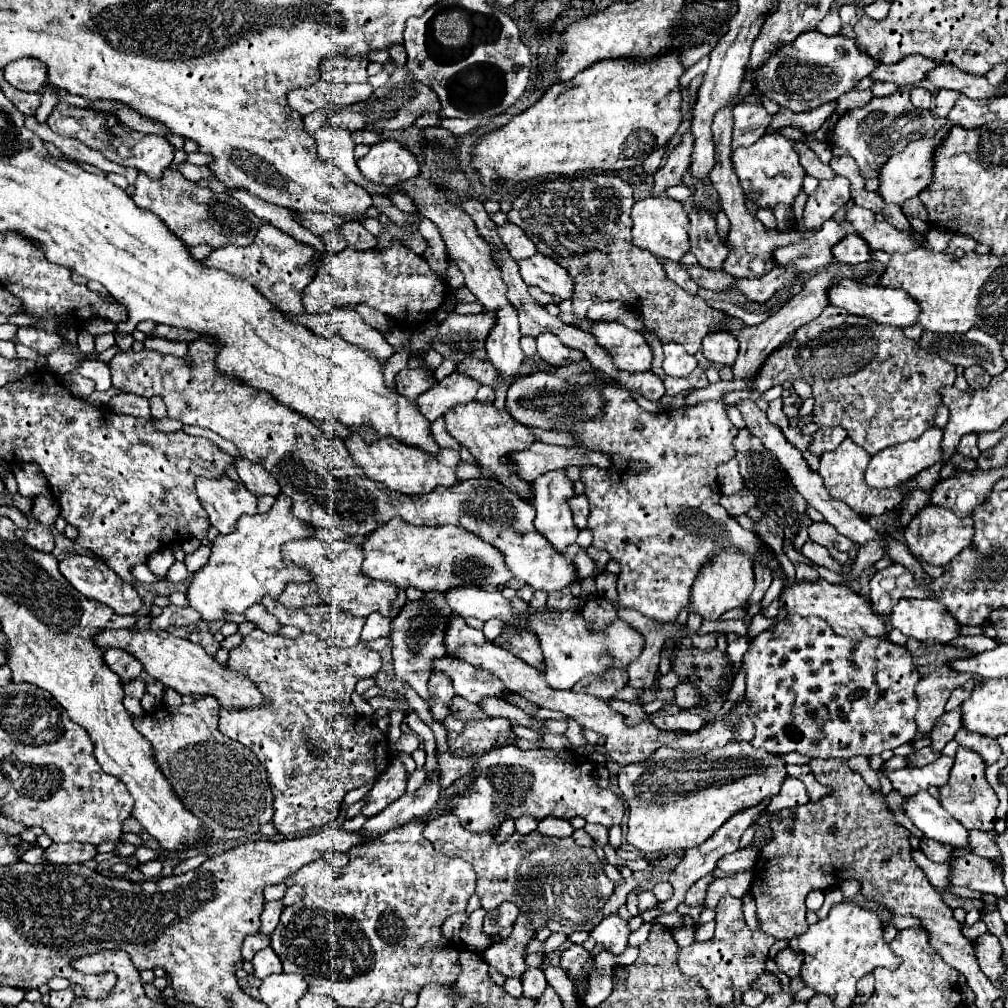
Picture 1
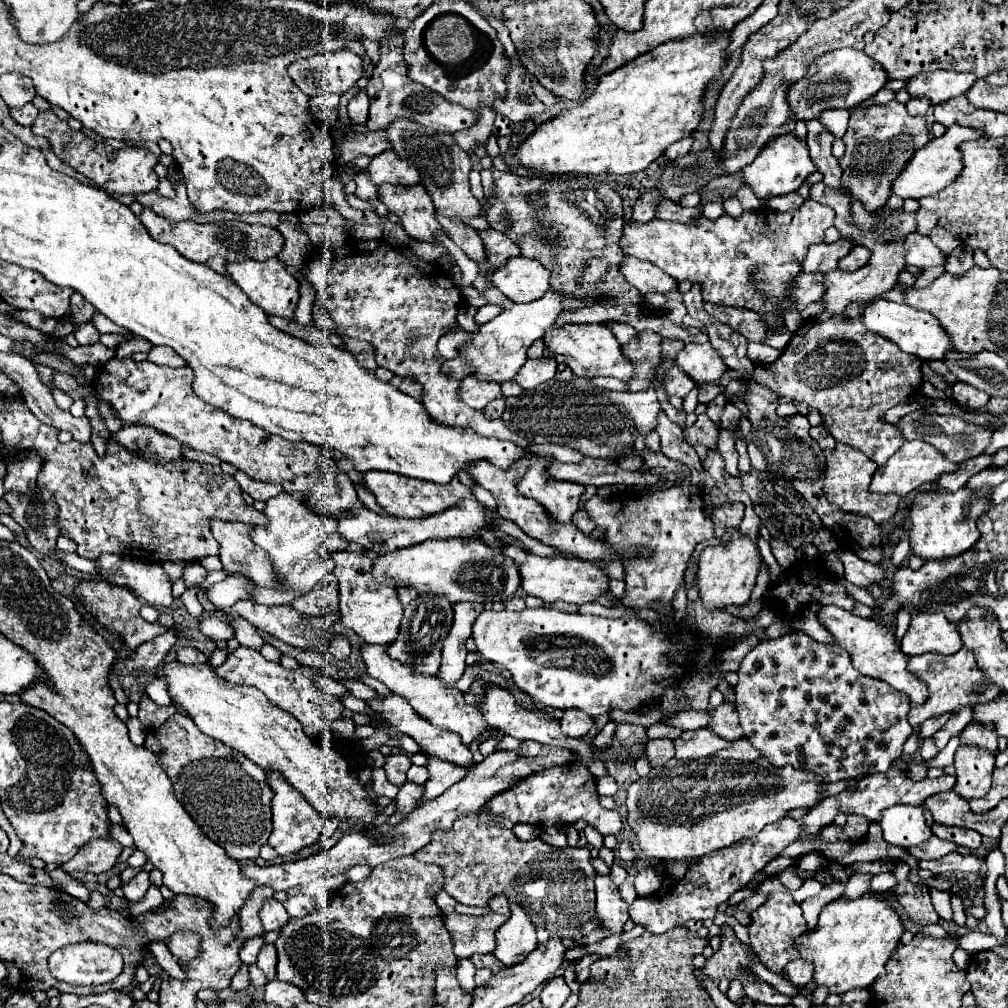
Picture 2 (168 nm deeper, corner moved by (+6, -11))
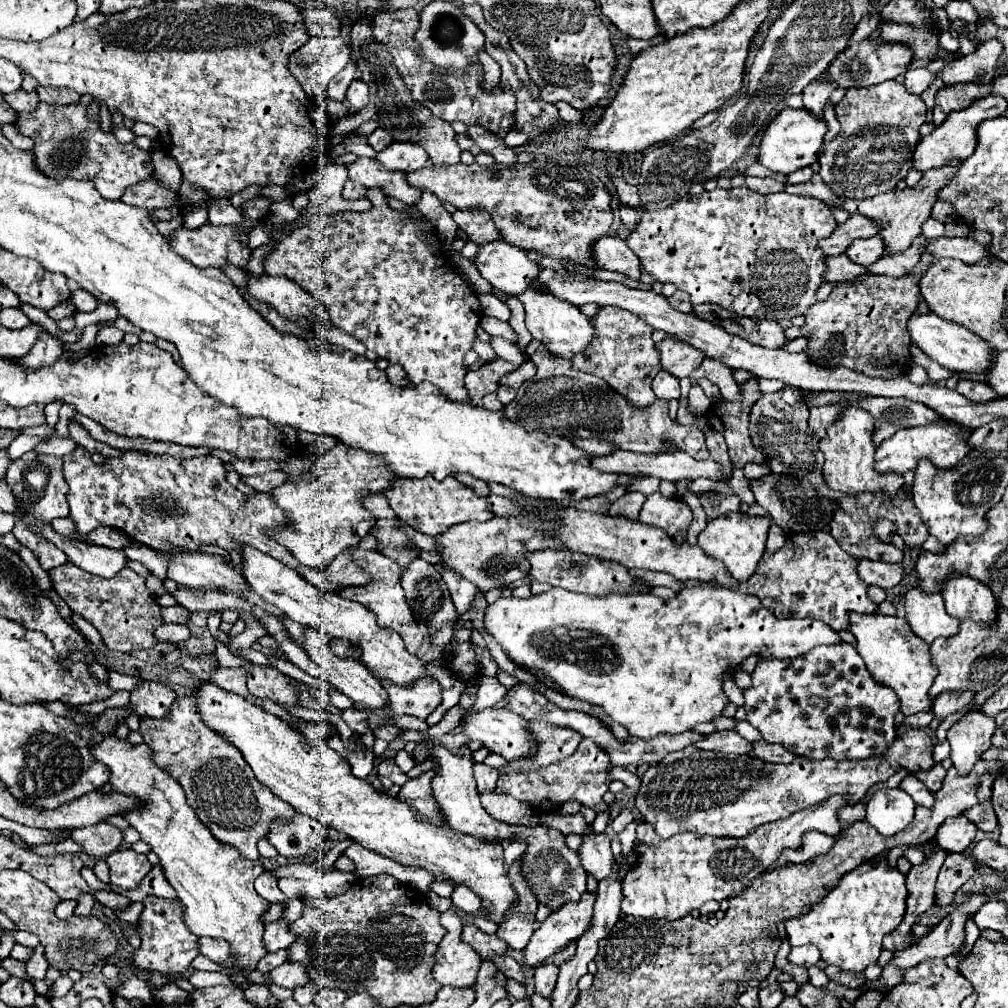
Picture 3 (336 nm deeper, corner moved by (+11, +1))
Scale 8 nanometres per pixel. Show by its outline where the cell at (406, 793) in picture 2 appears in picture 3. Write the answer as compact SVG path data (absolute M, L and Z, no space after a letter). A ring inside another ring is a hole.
M432 770L424 772L418 778L408 778L408 782L402 786L398 798L402 802L406 802L408 806L412 806L412 810L420 818L426 818L430 822L438 822L440 826L446 826L446 822L440 818L440 814L436 810L436 800L432 798L430 780L432 780Z

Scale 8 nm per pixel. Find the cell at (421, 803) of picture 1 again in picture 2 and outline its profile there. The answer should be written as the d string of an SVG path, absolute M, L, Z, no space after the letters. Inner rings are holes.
M437 758L429 760L427 770L429 770L431 778L425 784L425 794L423 794L421 802L429 802L429 800L437 798L439 794L443 794L449 786L453 786L455 782L459 782L469 772L469 768L453 766L449 762L443 762L443 760L437 760Z

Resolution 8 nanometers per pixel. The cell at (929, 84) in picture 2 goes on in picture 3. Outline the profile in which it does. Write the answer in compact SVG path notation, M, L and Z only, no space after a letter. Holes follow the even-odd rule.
M998 40L982 42L978 44L976 52L948 62L940 70L940 76L944 84L956 84L956 82L988 84L996 76L996 58L1000 56L1000 52L1002 44Z

